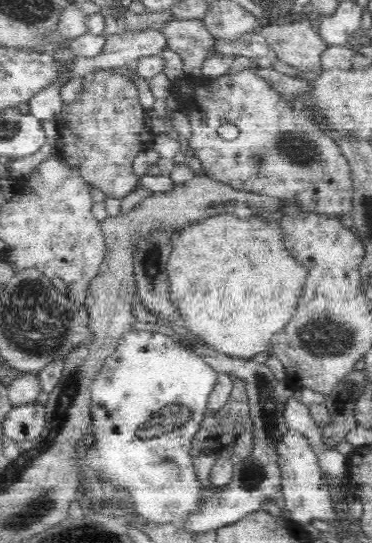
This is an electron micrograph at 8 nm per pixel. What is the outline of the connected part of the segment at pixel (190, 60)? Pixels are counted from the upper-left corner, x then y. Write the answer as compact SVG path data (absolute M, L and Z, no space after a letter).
M202 19L173 20L159 28L167 37L167 46L177 52L184 63L186 76L202 76L203 63L215 52L215 39Z

